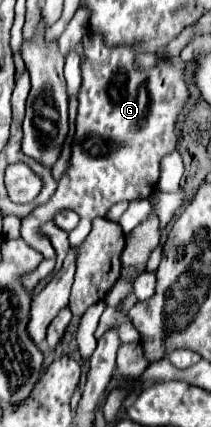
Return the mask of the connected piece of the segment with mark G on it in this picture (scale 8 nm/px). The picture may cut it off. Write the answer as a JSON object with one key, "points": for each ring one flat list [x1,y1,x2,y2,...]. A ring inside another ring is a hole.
{"points":[[90,28,84,32,82,50,82,86,78,92,76,132,68,168,50,202,22,218,22,238,42,252,44,258,54,258,56,254,50,240,40,232,40,226,54,220,58,212,74,210,80,214,82,220,72,230,72,244,78,246,84,242,96,216,106,216,122,200,132,202,148,198,154,192,158,164,166,154,176,150,176,122,190,98,184,66,164,58,162,52,156,52,156,66,142,70,136,66,138,54,134,50,122,50,122,46,110,50,110,46,102,46,98,34,90,34]]}

